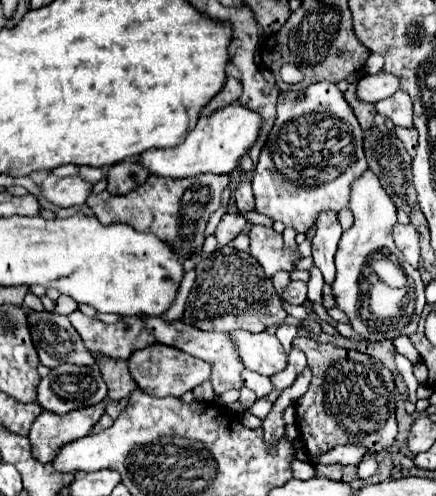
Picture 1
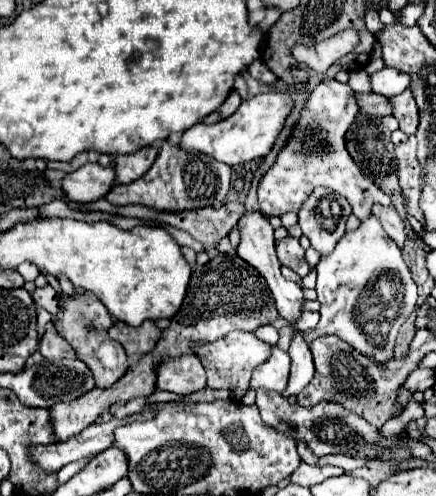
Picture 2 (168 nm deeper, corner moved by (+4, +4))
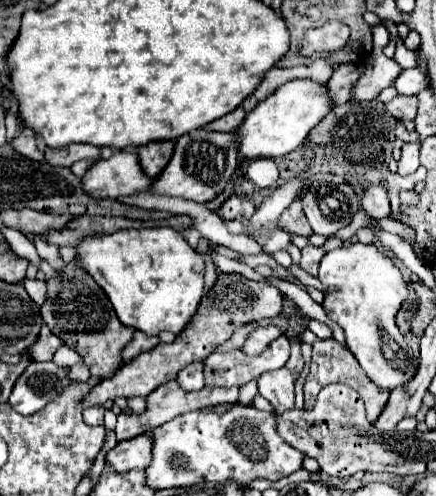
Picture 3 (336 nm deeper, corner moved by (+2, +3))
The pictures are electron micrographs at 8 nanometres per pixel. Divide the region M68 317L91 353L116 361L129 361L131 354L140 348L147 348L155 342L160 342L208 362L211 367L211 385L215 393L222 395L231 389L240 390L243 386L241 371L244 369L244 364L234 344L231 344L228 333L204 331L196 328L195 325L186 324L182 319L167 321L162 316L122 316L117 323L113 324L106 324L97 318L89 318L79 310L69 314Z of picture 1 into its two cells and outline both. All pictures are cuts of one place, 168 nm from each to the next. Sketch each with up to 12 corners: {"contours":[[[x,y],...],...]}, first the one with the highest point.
{"contours":[[[138,316],[68,317],[85,347],[129,361],[156,342]],[[138,315],[156,342],[208,362],[215,393],[242,388],[228,333]]]}

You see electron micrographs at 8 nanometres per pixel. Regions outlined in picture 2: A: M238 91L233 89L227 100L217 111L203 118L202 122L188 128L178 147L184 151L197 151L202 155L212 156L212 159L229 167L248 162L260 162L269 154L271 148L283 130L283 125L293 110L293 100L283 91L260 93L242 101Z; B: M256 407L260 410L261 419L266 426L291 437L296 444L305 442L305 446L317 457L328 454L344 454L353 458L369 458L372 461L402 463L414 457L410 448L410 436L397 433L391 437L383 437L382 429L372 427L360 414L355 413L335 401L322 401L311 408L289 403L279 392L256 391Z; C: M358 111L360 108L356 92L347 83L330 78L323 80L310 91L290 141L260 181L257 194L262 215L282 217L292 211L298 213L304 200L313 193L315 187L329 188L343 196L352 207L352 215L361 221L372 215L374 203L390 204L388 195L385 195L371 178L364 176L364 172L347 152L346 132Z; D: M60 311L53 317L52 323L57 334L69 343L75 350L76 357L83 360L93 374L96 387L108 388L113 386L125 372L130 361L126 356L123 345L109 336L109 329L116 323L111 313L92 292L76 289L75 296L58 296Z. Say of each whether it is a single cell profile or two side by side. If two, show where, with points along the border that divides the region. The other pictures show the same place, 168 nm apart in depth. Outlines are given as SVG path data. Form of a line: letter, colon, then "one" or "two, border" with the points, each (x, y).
A: two, border (241, 100), (238, 107), (227, 117), (210, 124), (202, 122)
B: one
C: one
D: one

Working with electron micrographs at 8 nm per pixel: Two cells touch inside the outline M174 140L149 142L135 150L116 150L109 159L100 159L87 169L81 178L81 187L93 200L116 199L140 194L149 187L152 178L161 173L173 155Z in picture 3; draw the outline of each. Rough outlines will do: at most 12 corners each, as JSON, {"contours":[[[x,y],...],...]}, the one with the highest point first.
{"contours":[[[174,140],[135,149],[142,173],[155,178],[173,155]],[[116,150],[87,169],[81,187],[93,200],[149,187],[135,150]]]}

